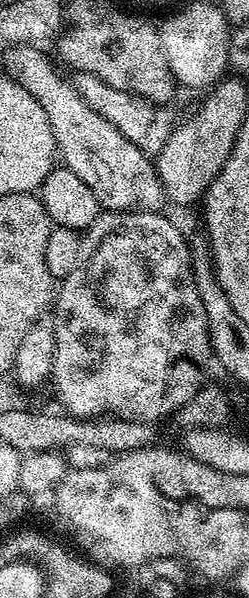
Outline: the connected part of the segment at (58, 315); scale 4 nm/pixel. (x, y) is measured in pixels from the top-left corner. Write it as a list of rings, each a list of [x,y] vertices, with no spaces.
[[[130,210],[128,212],[102,212],[91,225],[88,226],[81,234],[82,247],[97,246],[93,251],[84,255],[83,261],[75,268],[75,272],[71,272],[71,276],[60,279],[59,285],[55,290],[55,301],[51,306],[51,321],[55,328],[55,364],[53,365],[53,377],[51,379],[51,387],[57,393],[57,402],[62,411],[72,418],[80,419],[99,419],[112,415],[114,418],[122,418],[123,420],[135,420],[136,422],[156,423],[157,418],[161,418],[164,414],[172,415],[194,392],[206,381],[205,365],[211,362],[211,351],[209,349],[209,329],[207,328],[207,320],[203,312],[203,300],[199,300],[199,292],[195,288],[195,276],[193,275],[193,264],[189,261],[189,242],[187,238],[181,235],[181,230],[169,218],[164,218],[164,213],[154,212],[152,210]]]

